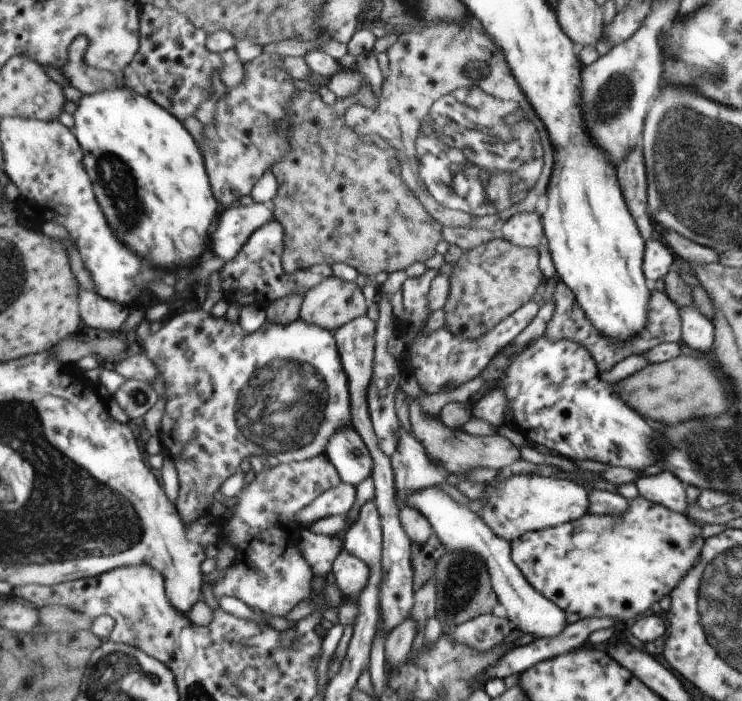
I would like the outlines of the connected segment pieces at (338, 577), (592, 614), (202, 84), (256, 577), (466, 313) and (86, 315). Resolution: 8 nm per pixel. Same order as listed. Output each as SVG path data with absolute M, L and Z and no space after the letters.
M345 530L343 532L339 532L339 534L335 534L339 540L341 540L341 550L339 550L339 554L336 556L336 560L333 560L332 564L332 574L334 577L334 586L335 588L340 590L340 594L343 596L357 596L361 590L363 590L364 585L366 584L369 576L369 570L359 558L353 556L344 550L343 548L343 534L345 534Z
M637 495L628 500L627 512L620 516L586 513L559 526L526 532L511 541L511 559L525 580L563 612L577 614L580 619L613 618L615 622L625 622L668 596L689 568L693 568L704 546L701 527L687 516L675 514Z
M141 4L137 18L139 18L138 49L122 73L122 84L127 90L149 98L183 122L185 118L195 114L199 102L207 99L211 92L211 76L221 70L223 62L219 58L219 53L211 54L205 48L204 30L197 30L196 25L193 25L181 13L175 12L169 5L158 9L151 4Z
M313 456L313 458L302 461L288 462L283 464L278 460L272 460L265 465L260 472L254 474L253 480L249 484L243 485L241 490L235 495L237 504L232 508L233 514L225 520L220 520L220 535L227 538L227 544L236 552L233 562L223 572L223 578L212 583L213 596L234 596L244 602L249 608L265 612L269 616L285 616L292 608L297 606L301 600L309 596L309 582L311 582L311 568L298 548L295 548L295 540L299 538L295 534L295 524L293 516L295 512L309 504L323 492L339 486L340 477L335 466L327 456Z
M496 238L473 249L463 250L449 275L448 295L442 307L445 314L443 327L453 336L475 340L489 332L495 324L512 315L527 300L531 300L531 296L541 286L541 280L543 274L537 268L537 250L533 248L521 248L502 238Z
M81 288L81 318L89 328L103 330L100 332L107 332L108 335L123 337L124 331L121 327L127 316L129 316L127 306Z

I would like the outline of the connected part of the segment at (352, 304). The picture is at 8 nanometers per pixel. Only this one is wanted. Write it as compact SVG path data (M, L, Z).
M331 275L305 292L298 318L334 332L365 312L367 304L355 282Z

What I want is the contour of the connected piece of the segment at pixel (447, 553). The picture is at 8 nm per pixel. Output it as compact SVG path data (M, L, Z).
M445 547L439 560L435 562L435 572L432 578L435 582L436 594L434 617L443 622L446 630L479 614L489 614L491 608L495 606L495 593L487 568L471 552L453 552Z

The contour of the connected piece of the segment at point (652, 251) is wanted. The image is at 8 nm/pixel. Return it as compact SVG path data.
M649 238L645 242L644 273L650 283L654 283L673 267L673 255L670 248L659 238Z

